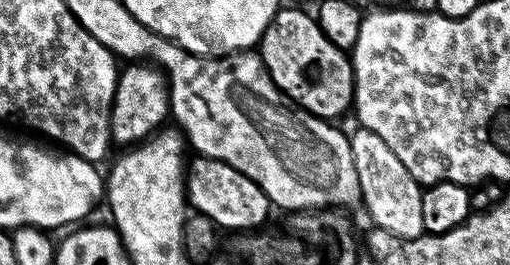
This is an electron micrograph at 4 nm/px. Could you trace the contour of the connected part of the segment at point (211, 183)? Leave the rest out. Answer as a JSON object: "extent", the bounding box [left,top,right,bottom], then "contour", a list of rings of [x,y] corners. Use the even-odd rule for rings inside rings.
{"extent":[185,157,269,233],"contour":[[[195,157],[195,160],[190,160],[189,163],[189,170],[186,172],[185,175],[185,194],[189,200],[190,206],[194,208],[194,210],[197,210],[201,212],[202,215],[205,217],[209,217],[212,219],[212,221],[215,222],[216,228],[224,229],[223,227],[236,227],[236,232],[239,233],[247,233],[250,232],[252,229],[259,229],[264,226],[263,222],[267,219],[267,207],[269,208],[269,200],[267,197],[267,194],[263,192],[262,187],[258,187],[257,184],[253,182],[249,177],[245,177],[243,174],[240,173],[237,169],[233,169],[229,166],[227,163],[221,162],[219,159],[209,159],[206,157]]]}

